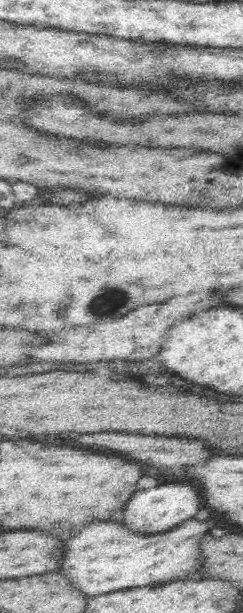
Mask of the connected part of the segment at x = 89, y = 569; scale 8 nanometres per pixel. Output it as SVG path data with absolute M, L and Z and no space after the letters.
M187 520L165 534L137 536L125 529L120 522L87 524L73 538L63 542L63 556L57 572L69 578L71 586L85 596L145 586L149 582L169 582L173 578L185 578L187 574L193 574L197 566L199 538L211 528L215 528L211 522Z

